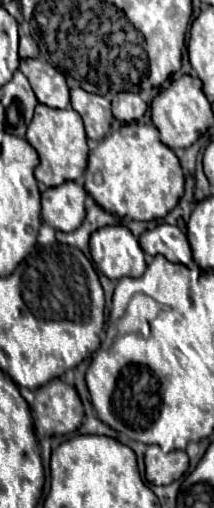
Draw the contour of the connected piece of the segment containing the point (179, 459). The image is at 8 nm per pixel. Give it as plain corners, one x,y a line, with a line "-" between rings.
150,445
144,455
144,465
150,485
170,485
188,471
188,455
184,451
162,453
156,445

